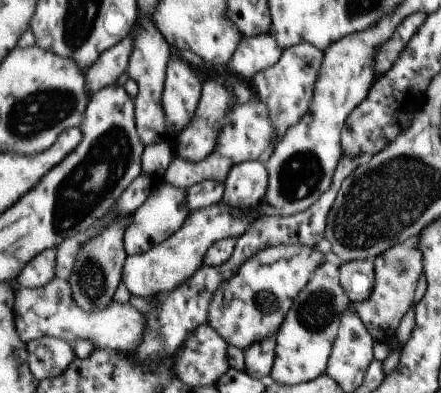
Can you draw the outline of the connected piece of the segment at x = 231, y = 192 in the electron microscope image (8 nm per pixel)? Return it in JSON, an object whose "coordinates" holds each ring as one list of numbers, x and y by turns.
{"coordinates":[[248,160,233,165,223,181,220,203,240,211,256,209,266,195,267,173,263,163]]}

